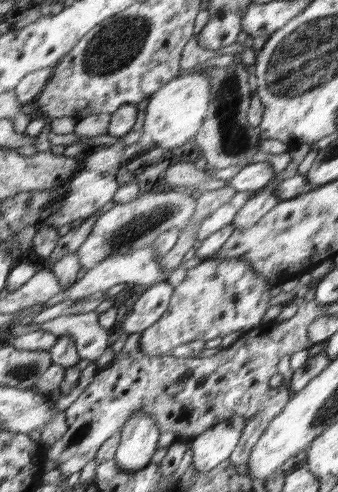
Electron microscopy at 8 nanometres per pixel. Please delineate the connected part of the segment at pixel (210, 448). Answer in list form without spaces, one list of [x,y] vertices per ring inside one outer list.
[[[235,416],[193,438],[189,451],[194,468],[197,471],[209,471],[229,459],[241,440],[244,424],[242,416]]]

